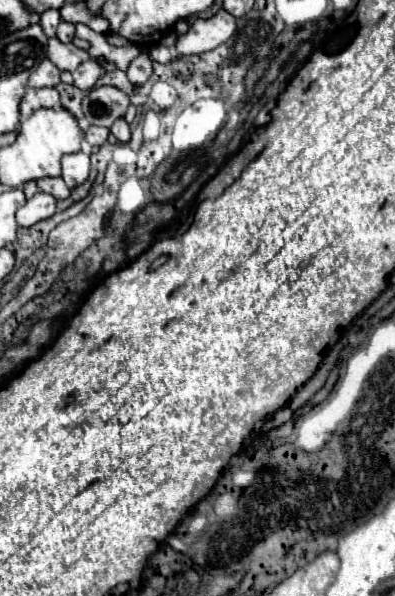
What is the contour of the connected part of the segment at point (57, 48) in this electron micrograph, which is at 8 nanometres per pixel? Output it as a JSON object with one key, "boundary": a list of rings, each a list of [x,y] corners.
{"boundary":[[[57,37],[49,39],[49,49],[47,49],[47,57],[61,69],[61,71],[75,71],[79,63],[93,59],[85,49],[75,47],[73,43],[65,45],[61,43]]]}

